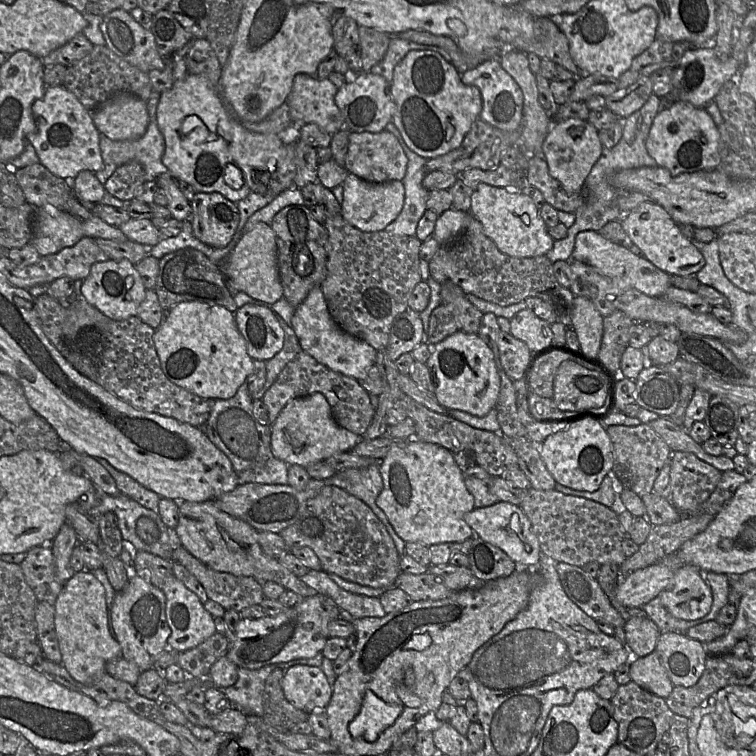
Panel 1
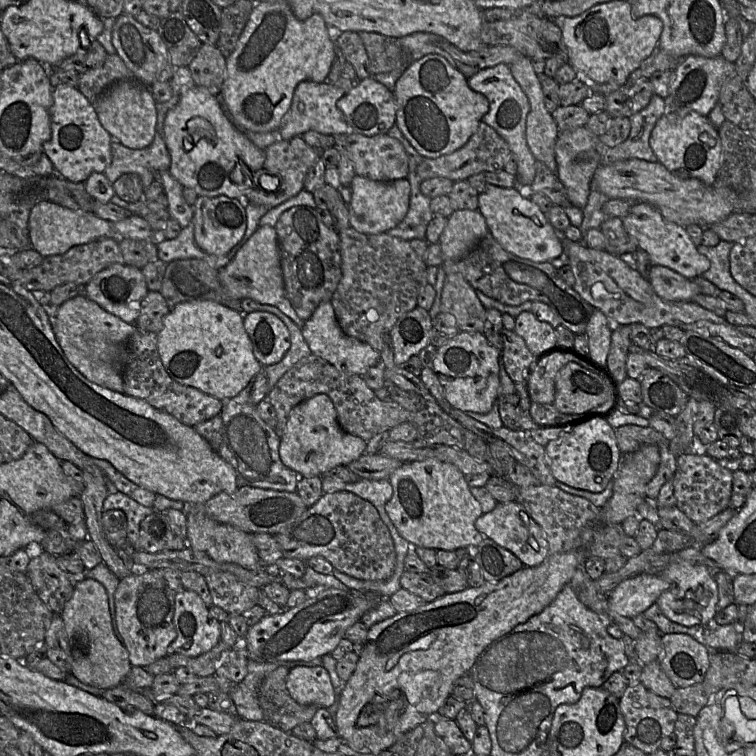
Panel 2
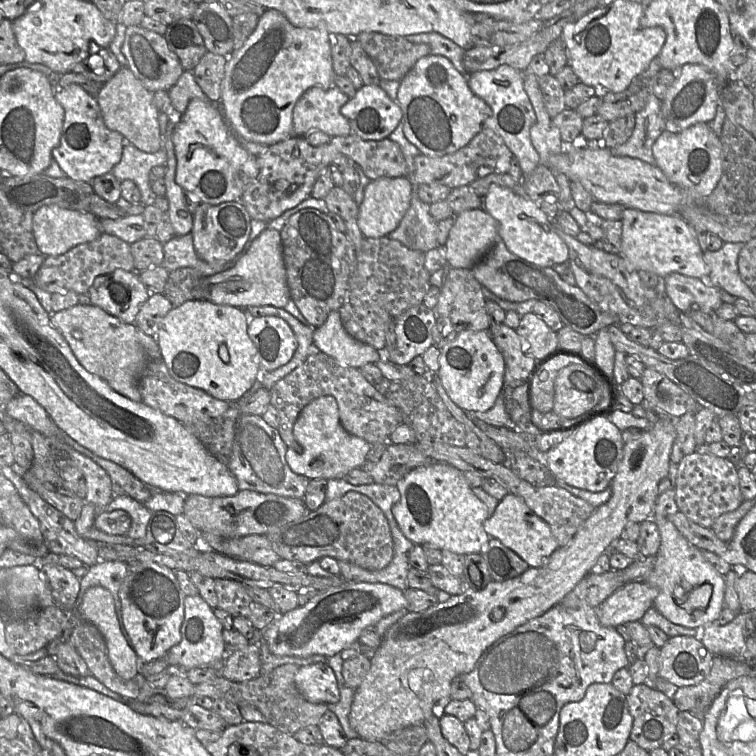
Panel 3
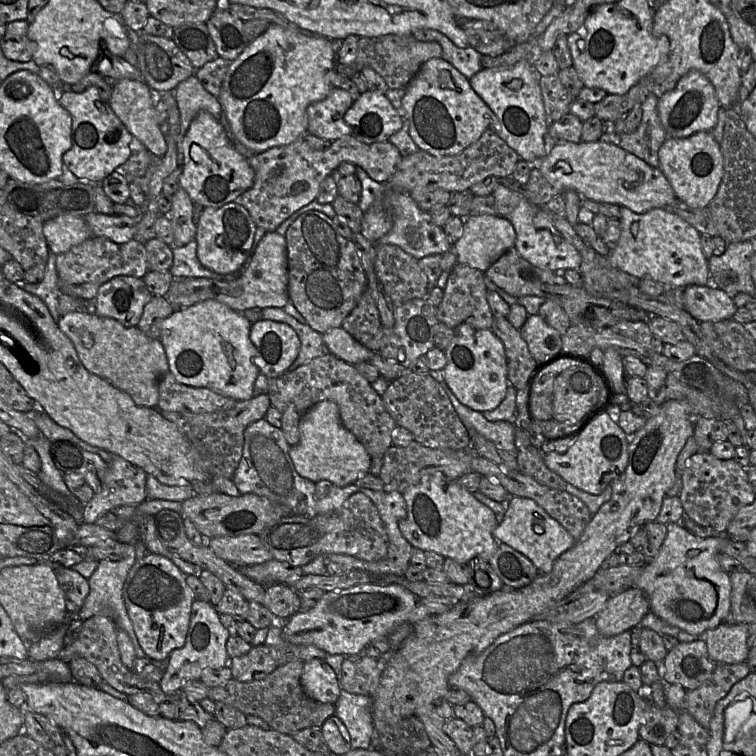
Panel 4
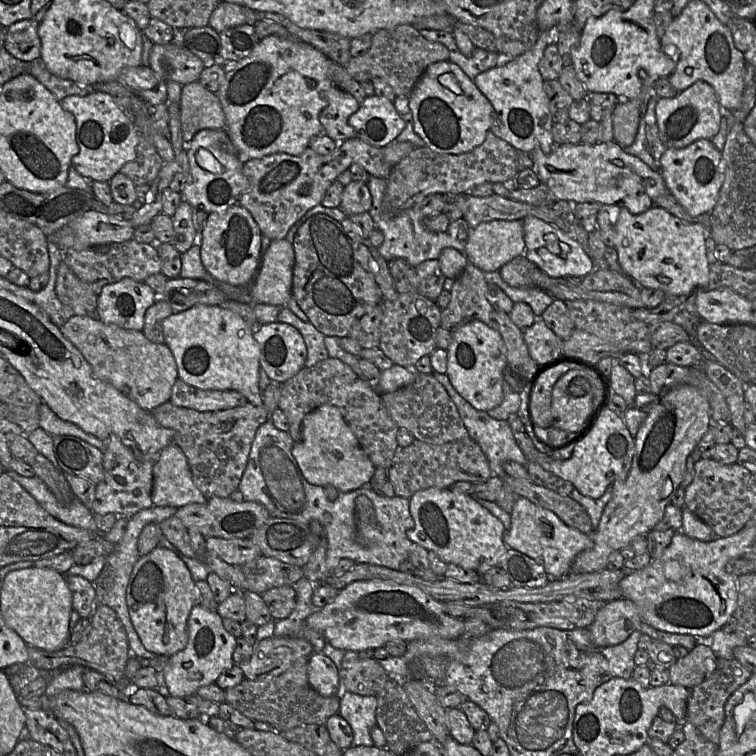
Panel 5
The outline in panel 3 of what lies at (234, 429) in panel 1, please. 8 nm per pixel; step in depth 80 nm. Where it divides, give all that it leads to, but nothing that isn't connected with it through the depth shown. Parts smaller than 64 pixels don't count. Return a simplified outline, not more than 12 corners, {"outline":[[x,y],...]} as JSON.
{"outline":[[240,415],[227,464],[239,490],[303,500],[277,428]]}

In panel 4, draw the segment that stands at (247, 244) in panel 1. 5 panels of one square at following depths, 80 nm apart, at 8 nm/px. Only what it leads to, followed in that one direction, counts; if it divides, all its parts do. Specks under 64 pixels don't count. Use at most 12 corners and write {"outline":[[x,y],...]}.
{"outline":[[266,232],[232,280],[174,278],[183,310],[206,300],[237,312],[283,308],[287,245]]}

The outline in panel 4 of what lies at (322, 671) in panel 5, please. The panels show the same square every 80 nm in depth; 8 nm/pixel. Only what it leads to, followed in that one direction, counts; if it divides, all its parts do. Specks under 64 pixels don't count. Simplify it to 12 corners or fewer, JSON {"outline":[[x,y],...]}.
{"outline":[[321,658],[304,663],[306,695],[335,704],[342,690],[335,671]]}

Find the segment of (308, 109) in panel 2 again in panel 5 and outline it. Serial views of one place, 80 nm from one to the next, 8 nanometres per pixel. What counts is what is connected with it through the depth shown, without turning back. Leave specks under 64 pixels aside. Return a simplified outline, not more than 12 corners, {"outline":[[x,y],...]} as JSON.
{"outline":[[336,86],[319,115],[323,134],[338,143],[356,137],[348,119],[360,103]]}

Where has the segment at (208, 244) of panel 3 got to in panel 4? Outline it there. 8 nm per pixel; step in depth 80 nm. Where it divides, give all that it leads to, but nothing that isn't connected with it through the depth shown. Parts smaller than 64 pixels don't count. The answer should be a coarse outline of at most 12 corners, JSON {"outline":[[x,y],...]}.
{"outline":[[229,202],[204,207],[197,258],[222,275],[251,256],[257,225]]}

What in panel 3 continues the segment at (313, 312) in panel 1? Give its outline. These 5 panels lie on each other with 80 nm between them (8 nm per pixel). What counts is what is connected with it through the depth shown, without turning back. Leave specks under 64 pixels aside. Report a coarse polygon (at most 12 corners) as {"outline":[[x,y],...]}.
{"outline":[[338,311],[314,328],[313,342],[341,365],[376,363],[380,351],[346,332]]}

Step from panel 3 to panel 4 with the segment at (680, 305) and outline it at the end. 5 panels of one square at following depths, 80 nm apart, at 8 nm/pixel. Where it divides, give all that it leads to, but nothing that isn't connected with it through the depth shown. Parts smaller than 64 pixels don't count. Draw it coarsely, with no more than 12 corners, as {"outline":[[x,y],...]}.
{"outline":[[689,285],[684,309],[699,322],[732,319],[733,298],[715,286]]}

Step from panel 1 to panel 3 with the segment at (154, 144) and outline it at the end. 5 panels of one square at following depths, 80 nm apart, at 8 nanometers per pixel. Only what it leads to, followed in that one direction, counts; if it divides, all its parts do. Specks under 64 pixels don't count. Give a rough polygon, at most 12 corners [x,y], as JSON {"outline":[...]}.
{"outline":[[125,142],[111,173],[136,183],[141,203],[154,204],[149,175],[166,166],[165,148],[148,153]]}

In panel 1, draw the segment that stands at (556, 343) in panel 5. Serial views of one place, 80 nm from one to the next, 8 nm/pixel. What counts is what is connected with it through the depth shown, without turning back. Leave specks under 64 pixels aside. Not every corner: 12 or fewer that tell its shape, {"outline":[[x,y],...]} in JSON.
{"outline":[[530,309],[510,319],[510,334],[532,353],[552,344],[551,325]]}

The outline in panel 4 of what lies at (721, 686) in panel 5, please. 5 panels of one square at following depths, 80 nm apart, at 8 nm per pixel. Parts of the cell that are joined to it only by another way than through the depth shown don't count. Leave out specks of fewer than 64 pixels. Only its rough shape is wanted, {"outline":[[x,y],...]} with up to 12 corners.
{"outline":[[746,662],[718,663],[685,709],[709,730],[714,709],[750,674]]}

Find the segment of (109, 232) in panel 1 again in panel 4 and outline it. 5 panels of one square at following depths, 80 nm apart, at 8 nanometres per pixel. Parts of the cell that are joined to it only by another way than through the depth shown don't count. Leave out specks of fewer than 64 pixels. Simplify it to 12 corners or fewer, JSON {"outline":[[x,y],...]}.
{"outline":[[84,217],[43,223],[50,252],[59,255],[93,235]]}

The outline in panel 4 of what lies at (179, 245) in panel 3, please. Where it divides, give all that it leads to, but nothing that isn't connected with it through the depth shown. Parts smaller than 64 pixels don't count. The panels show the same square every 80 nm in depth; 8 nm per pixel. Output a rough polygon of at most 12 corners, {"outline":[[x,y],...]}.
{"outline":[[197,241],[172,247],[174,278],[232,280],[204,267],[197,258]]}

